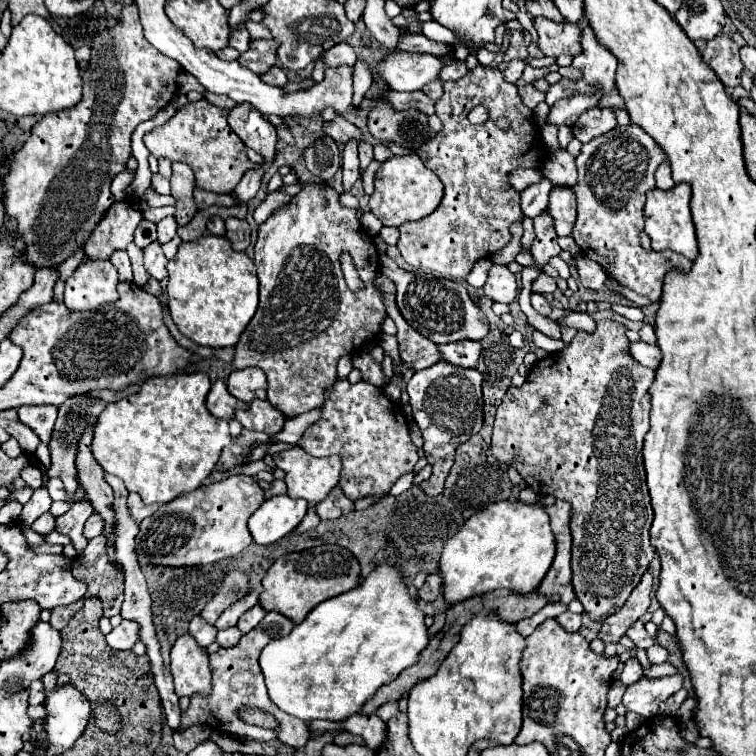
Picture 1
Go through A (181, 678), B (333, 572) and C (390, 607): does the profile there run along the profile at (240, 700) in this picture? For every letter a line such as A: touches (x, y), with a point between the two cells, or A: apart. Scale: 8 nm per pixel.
A: touches (210, 680)
B: touches (282, 614)
C: touches (266, 685)

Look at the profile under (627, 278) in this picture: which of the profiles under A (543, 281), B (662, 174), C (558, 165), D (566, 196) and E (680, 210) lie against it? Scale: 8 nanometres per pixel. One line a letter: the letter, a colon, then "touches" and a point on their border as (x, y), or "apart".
A: apart
B: touches (654, 173)
C: touches (577, 172)
D: touches (575, 210)
E: touches (675, 251)

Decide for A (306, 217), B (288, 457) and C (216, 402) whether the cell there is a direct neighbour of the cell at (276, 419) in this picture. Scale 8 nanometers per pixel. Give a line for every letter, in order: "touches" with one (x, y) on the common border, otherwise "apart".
A: touches (275, 408)
B: apart
C: touches (239, 408)

